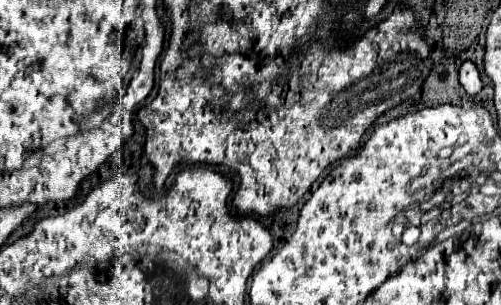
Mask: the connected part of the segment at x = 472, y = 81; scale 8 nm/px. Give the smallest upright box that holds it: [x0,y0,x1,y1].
[460,61,482,95]

